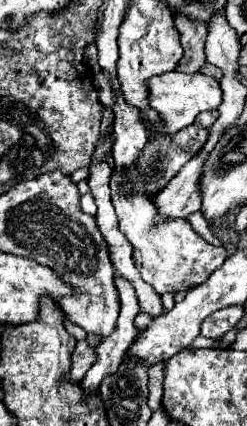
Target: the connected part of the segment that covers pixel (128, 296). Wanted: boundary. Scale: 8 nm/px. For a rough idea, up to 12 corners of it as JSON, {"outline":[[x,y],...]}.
{"outline":[[115,279],[121,313],[115,331],[95,347],[97,359],[81,381],[87,393],[119,369],[137,337],[135,289]]}

